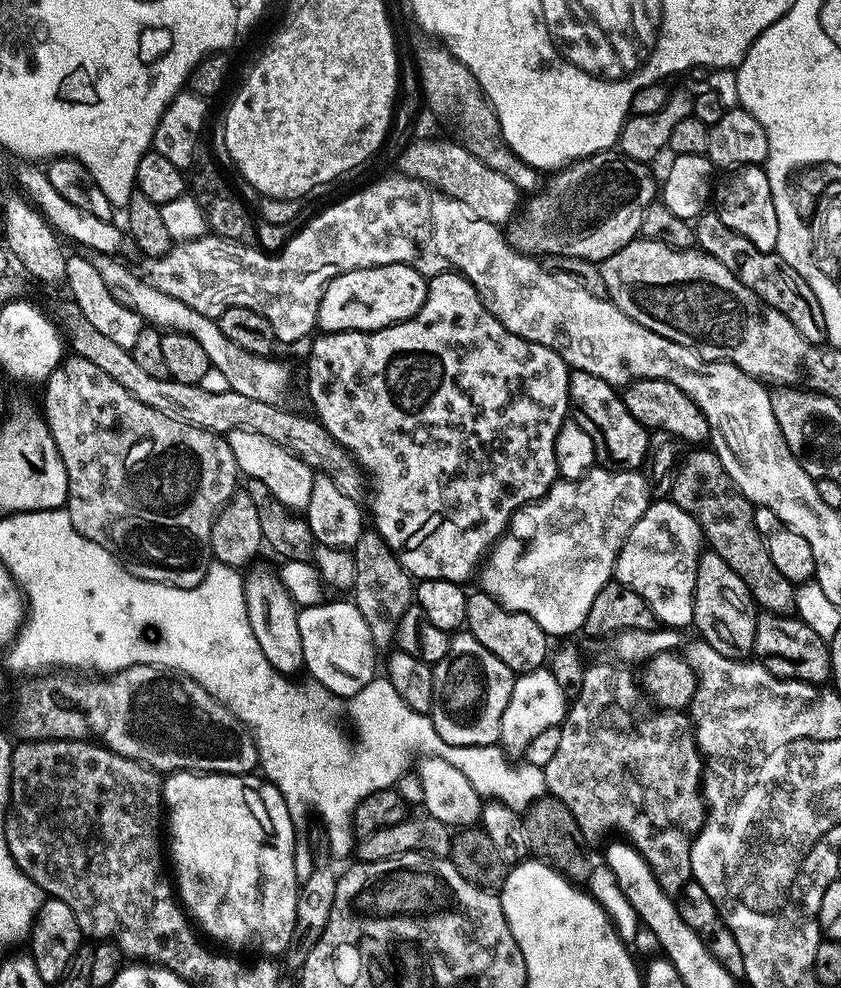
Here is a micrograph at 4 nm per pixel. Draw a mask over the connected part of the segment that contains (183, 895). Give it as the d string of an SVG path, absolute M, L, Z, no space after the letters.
M173 772L165 775L162 780L162 804L166 809L166 836L172 841L167 841L166 848L170 853L170 864L176 867L174 884L178 889L178 899L190 913L191 919L204 927L205 937L213 936L216 940L225 940L228 944L236 944L241 940L244 944L264 944L268 952L287 953L288 943L294 934L294 918L296 917L296 893L298 881L296 878L296 828L292 815L288 813L286 802L282 794L267 779L256 774L247 776L226 776L219 772L201 774L198 772Z

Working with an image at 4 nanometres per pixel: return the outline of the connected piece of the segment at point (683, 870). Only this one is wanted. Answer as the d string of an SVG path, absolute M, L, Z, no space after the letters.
M620 662L615 663L589 663L585 667L584 677L582 678L582 690L571 701L564 722L559 727L562 738L558 741L558 750L554 753L554 758L550 758L548 765L543 768L546 786L548 787L548 792L558 797L568 807L570 814L574 814L585 841L592 842L595 836L600 836L603 832L621 832L624 835L621 837L642 854L642 858L650 866L652 873L656 875L658 886L662 886L662 890L667 896L676 898L679 897L680 891L692 880L692 867L690 866L692 840L700 833L700 827L704 824L706 805L702 795L702 757L700 749L696 746L696 734L692 731L692 721L683 711L660 710L655 713L657 716L648 716L645 720L640 721L636 721L632 717L632 712L628 709L632 704L632 700L628 696L634 695L636 688L638 692L638 680L637 677L636 680L632 677L632 672L628 669L631 667L625 666Z

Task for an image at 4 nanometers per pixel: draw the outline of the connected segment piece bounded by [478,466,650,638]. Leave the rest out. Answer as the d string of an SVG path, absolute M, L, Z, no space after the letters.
M599 466L577 480L557 479L540 500L531 500L508 521L508 530L492 545L479 569L479 587L504 608L530 614L550 638L580 632L598 590L613 579L624 540L648 508L650 489L643 471L613 472Z

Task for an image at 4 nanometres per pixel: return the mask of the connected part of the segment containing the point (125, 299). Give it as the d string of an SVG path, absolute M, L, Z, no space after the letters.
M96 254L91 257L94 270L102 274L102 282L110 290L110 294L122 306L126 306L131 312L137 312L149 325L170 332L185 332L192 336L202 350L206 350L206 358L209 365L215 368L219 379L224 380L231 391L238 394L246 394L246 398L254 398L258 402L266 402L277 406L285 403L288 391L292 388L292 372L284 364L279 364L276 358L267 356L255 356L242 346L234 346L226 334L222 334L219 323L213 317L206 314L198 314L198 310L190 310L186 302L178 302L178 298L170 298L170 294L162 294L147 279L135 276L126 265L116 256Z

